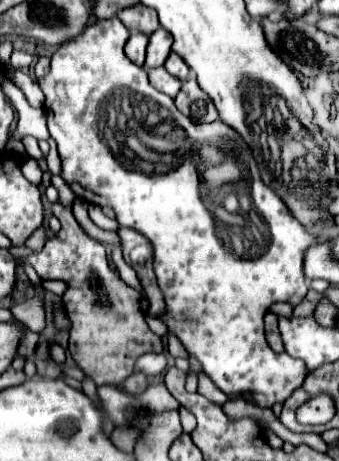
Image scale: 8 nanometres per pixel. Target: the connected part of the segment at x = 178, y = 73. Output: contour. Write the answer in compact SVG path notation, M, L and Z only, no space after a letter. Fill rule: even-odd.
M170 53L170 57L166 59L164 67L168 69L168 73L172 73L174 77L178 77L180 81L184 81L184 79L188 77L188 73L190 73L190 69L188 69L186 61L184 61L178 53Z

